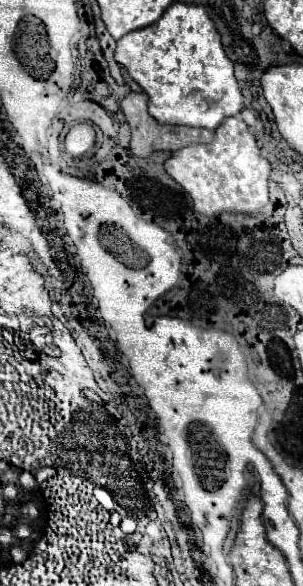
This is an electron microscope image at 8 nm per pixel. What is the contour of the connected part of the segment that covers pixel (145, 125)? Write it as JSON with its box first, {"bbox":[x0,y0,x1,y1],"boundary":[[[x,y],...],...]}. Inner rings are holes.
{"bbox":[121,92,213,156],"boundary":[[[129,92],[123,100],[121,100],[121,110],[131,126],[131,154],[133,156],[149,156],[153,152],[159,150],[179,150],[183,146],[191,146],[191,144],[201,144],[201,142],[211,142],[213,132],[205,130],[205,128],[189,128],[189,126],[167,126],[167,124],[159,124],[153,120],[153,116],[149,116],[147,112],[147,94],[145,92]]]}

